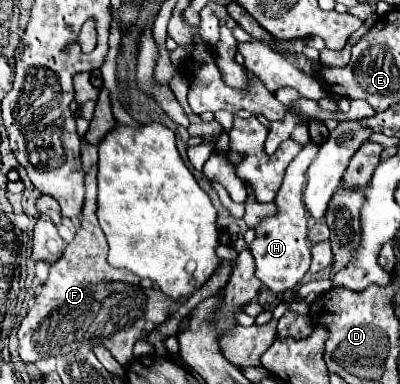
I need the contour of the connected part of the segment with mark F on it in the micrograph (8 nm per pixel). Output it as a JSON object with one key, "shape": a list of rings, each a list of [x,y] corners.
{"shape":[[[97,168],[87,172],[85,176],[85,206],[83,206],[83,218],[81,228],[77,230],[73,242],[67,244],[65,254],[51,266],[49,278],[41,288],[41,294],[35,296],[35,304],[29,308],[27,316],[23,318],[19,326],[19,356],[25,364],[37,362],[45,356],[57,356],[57,354],[69,354],[71,348],[93,348],[93,346],[105,346],[113,358],[127,366],[133,360],[133,346],[139,338],[149,334],[155,326],[163,324],[169,318],[169,308],[175,304],[169,296],[165,296],[159,288],[143,288],[139,276],[127,270],[117,270],[107,264],[107,240],[103,230],[99,228],[95,210],[95,198],[97,198]]]}

